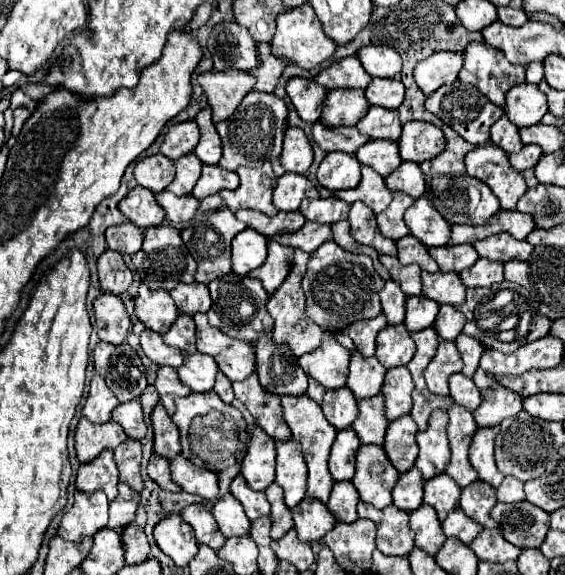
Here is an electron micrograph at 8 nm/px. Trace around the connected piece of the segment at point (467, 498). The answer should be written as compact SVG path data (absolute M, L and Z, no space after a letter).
M475 481L469 487L465 487L461 493L461 501L459 501L465 515L487 529L499 527L499 523L491 517L491 509L495 507L495 503L497 503L495 489L481 481Z

